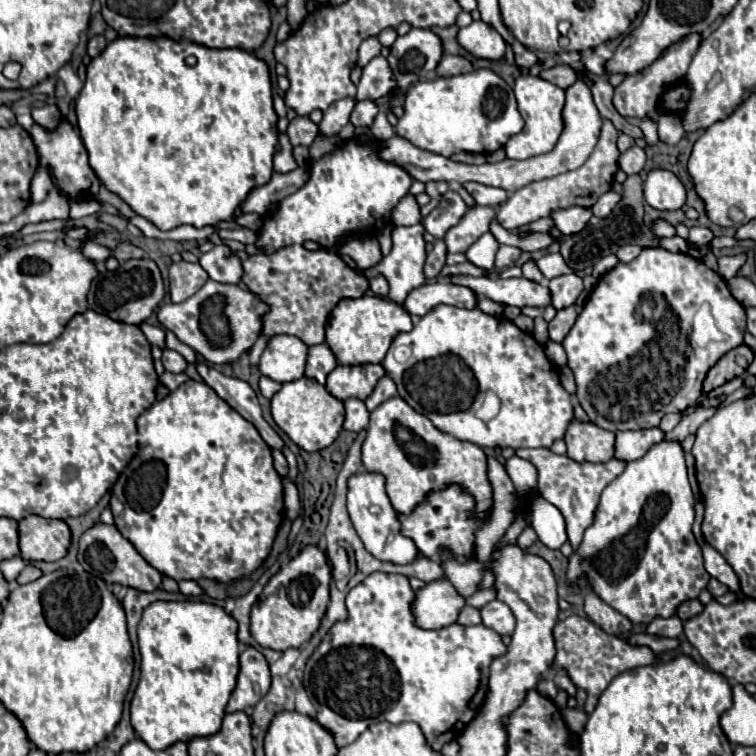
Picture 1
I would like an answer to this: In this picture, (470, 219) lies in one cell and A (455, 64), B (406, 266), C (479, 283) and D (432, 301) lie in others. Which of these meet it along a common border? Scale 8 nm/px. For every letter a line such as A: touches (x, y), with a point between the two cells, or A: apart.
A: apart
B: apart
C: apart
D: apart

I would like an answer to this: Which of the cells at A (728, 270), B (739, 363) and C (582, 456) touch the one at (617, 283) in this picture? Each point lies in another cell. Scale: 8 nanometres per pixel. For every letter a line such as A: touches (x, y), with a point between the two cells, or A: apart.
A: touches (721, 276)
B: touches (715, 364)
C: touches (600, 426)

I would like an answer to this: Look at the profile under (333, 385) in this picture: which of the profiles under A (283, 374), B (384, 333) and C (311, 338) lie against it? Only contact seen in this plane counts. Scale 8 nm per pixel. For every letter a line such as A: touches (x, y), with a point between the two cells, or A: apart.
A: apart
B: touches (359, 364)
C: apart

